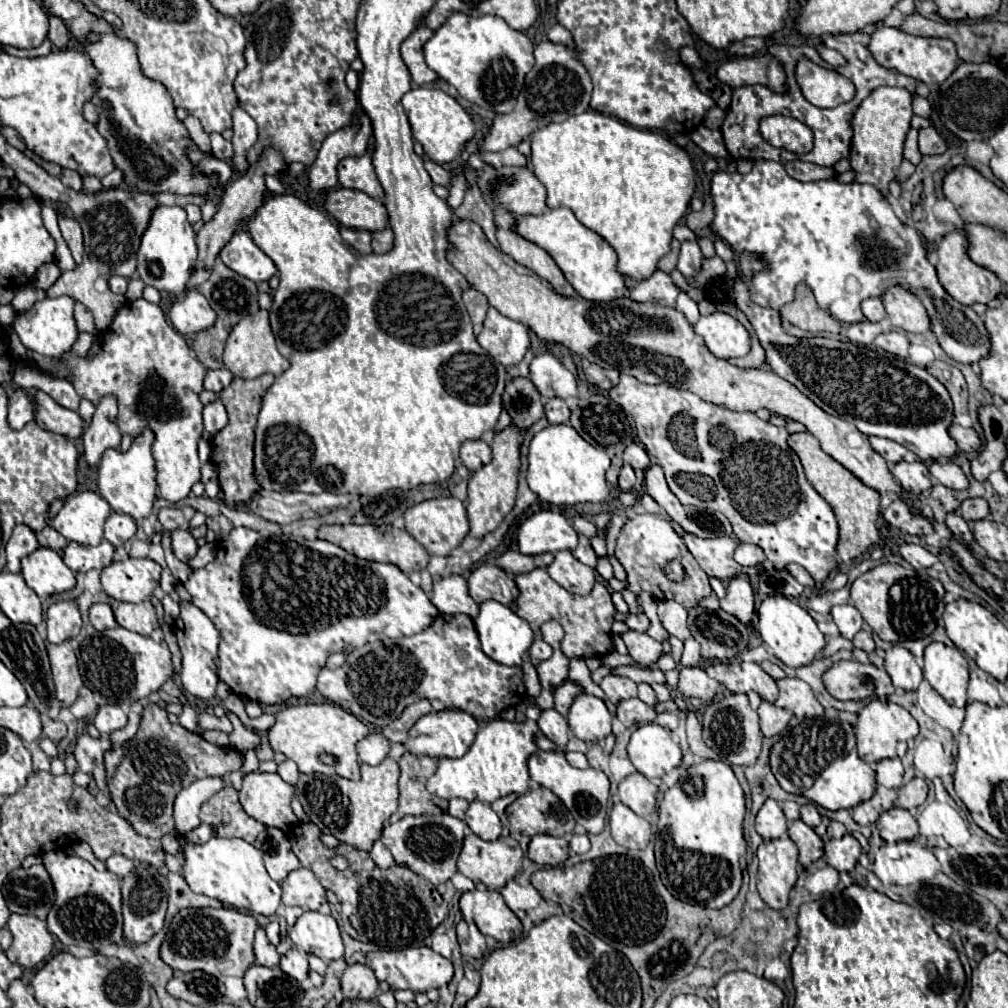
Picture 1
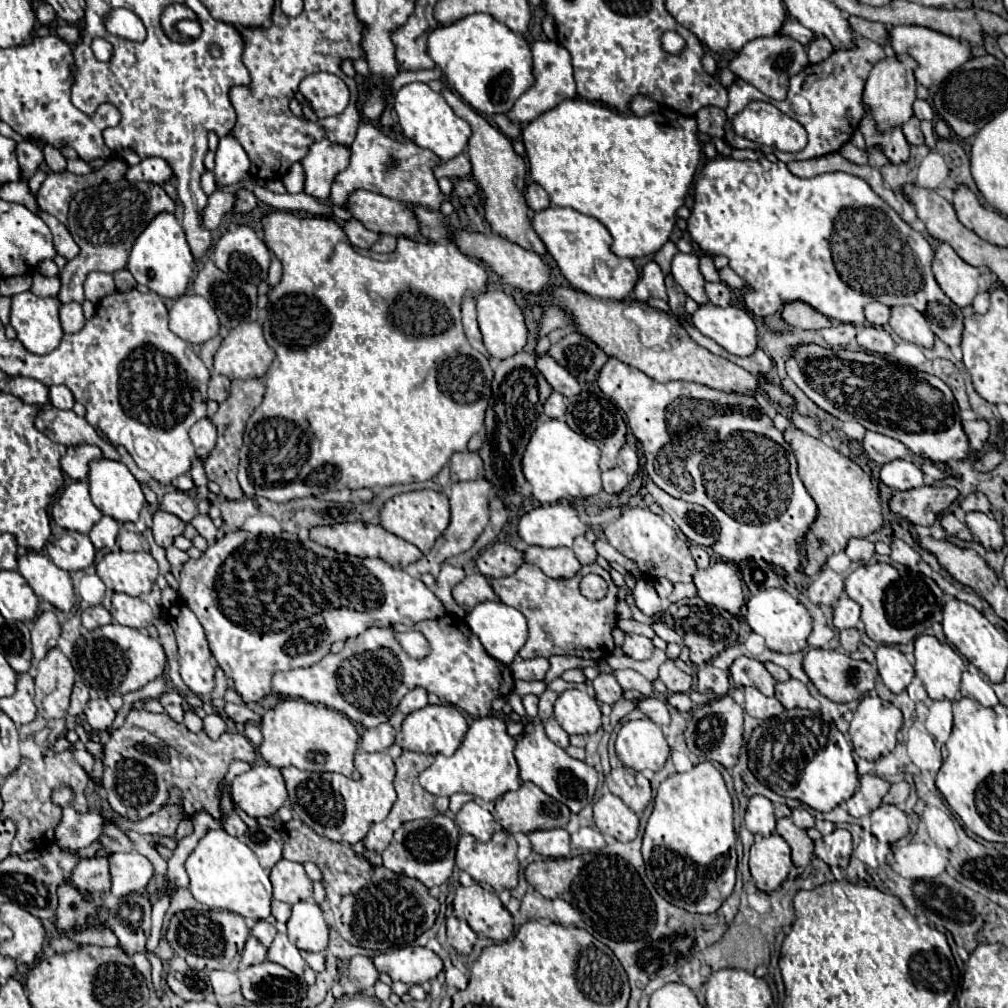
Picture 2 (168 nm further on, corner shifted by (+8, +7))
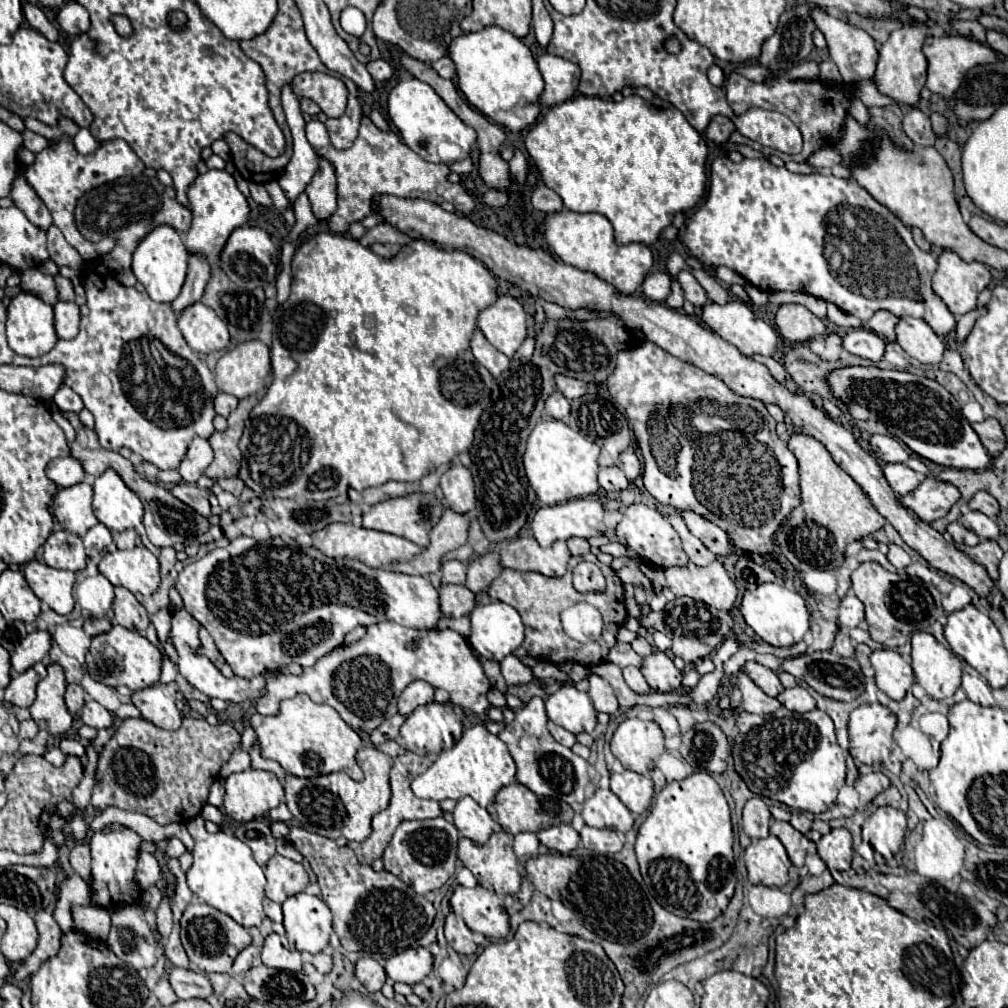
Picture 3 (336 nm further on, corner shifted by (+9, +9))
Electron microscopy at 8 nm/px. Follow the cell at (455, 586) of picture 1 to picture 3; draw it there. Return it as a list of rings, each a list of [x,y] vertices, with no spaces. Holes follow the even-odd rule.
[[[452,559],[442,565],[442,585],[448,585],[448,583],[462,585],[464,581],[466,581],[466,563]]]

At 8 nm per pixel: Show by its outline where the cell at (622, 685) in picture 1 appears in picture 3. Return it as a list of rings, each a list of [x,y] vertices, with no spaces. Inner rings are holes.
[[[590,675],[588,681],[590,681],[588,695],[590,695],[596,711],[602,711],[602,713],[608,713],[608,715],[618,713],[620,707],[618,707],[618,701],[616,701],[612,685],[608,681],[604,681],[602,677],[598,677],[598,675]]]

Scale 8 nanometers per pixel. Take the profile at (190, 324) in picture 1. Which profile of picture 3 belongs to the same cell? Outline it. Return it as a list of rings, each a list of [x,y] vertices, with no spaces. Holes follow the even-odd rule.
[[[194,303],[178,319],[178,327],[186,339],[186,343],[202,355],[212,351],[226,351],[230,347],[230,335],[226,323],[214,315],[210,307],[204,303]]]

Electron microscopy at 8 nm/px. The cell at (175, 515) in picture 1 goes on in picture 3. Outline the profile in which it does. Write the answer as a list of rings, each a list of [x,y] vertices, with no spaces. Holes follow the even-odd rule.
[[[178,483],[174,485],[172,489],[172,495],[178,497],[182,503],[190,505],[194,511],[198,511],[200,515],[204,517],[210,517],[212,511],[210,511],[210,503],[208,503],[208,497],[210,493],[206,489],[200,489],[196,485],[190,485],[190,483]]]

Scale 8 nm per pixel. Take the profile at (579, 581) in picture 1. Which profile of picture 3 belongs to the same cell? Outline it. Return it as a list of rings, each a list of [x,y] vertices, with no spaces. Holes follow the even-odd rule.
[[[516,537],[498,549],[502,567],[516,571],[536,571],[546,577],[562,577],[570,551],[566,541],[558,541],[552,547],[540,547],[534,537]]]

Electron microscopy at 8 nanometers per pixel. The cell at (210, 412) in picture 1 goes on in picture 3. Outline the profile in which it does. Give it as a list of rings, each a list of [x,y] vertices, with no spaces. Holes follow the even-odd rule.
[[[196,437],[192,441],[192,445],[188,447],[186,457],[182,459],[182,463],[178,467],[178,473],[182,475],[182,479],[186,483],[196,483],[204,475],[204,471],[206,471],[206,467],[210,463],[212,463],[212,447],[210,447],[210,443],[206,439]]]

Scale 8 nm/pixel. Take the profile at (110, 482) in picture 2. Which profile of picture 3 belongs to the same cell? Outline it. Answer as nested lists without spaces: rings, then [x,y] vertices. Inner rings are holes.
[[[112,469],[96,477],[92,507],[96,519],[110,531],[134,529],[144,517],[142,501]]]

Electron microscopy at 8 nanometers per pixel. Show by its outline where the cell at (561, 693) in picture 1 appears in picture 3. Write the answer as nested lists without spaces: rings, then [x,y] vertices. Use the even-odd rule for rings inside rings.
[[[534,697],[528,705],[522,705],[516,711],[516,717],[510,725],[504,725],[504,729],[498,733],[498,737],[508,745],[510,755],[516,763],[516,781],[534,791],[536,795],[556,797],[566,803],[582,803],[584,801],[584,789],[590,781],[588,777],[588,761],[572,753],[572,749],[560,745],[554,741],[554,737],[546,729],[546,709],[544,699]]]

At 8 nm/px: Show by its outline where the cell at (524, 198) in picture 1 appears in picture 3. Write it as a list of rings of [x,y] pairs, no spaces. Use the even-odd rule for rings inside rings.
[[[538,183],[534,187],[534,191],[532,191],[532,205],[534,205],[534,209],[544,211],[544,213],[556,213],[556,211],[564,209],[564,203],[562,203],[560,195],[554,193],[552,189],[548,189],[544,183]]]

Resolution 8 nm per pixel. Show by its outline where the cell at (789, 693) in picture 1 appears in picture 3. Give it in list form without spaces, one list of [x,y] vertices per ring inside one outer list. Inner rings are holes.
[[[796,685],[794,689],[784,689],[776,699],[778,699],[786,709],[796,711],[796,713],[806,713],[806,711],[816,709],[814,697],[812,697],[806,689],[802,689],[800,685]]]

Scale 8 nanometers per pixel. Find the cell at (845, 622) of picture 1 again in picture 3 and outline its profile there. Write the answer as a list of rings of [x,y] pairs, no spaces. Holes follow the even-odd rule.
[[[848,591],[838,609],[838,623],[840,627],[852,629],[858,627],[862,621],[864,621],[864,605],[852,591]]]

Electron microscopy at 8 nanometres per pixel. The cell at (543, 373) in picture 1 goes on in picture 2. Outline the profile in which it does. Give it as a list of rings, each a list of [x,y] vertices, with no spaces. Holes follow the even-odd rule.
[[[541,337],[535,345],[535,355],[537,355],[537,369],[539,373],[547,379],[547,383],[561,395],[565,397],[573,397],[581,391],[579,383],[575,381],[575,377],[571,373],[567,373],[567,369],[563,369],[549,353],[545,353],[549,349],[549,339]]]

